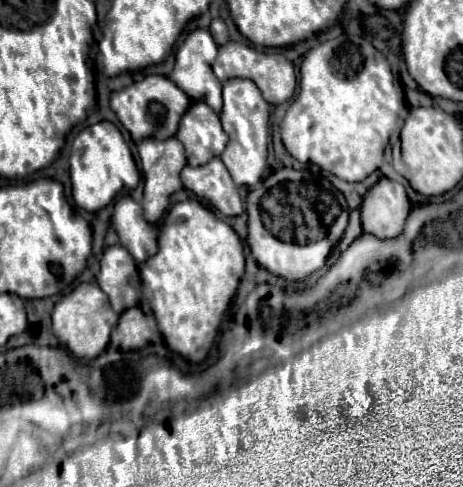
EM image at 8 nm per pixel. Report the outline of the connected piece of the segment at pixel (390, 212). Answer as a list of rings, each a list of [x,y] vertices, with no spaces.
[[[381,178],[363,198],[361,222],[363,232],[377,238],[395,238],[403,232],[411,202],[403,184]]]

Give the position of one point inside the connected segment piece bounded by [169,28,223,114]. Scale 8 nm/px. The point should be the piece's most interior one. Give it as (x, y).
(192, 73)

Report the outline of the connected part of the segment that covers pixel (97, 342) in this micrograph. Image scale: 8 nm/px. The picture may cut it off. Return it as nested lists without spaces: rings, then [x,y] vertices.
[[[83,282],[73,292],[63,296],[53,308],[53,334],[69,348],[77,358],[97,358],[109,342],[109,334],[115,328],[119,314],[113,312],[107,294],[95,282]]]

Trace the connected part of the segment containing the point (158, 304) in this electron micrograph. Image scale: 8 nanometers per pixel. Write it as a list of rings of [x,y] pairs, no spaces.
[[[185,200],[177,202],[169,210],[163,225],[157,228],[157,241],[158,239],[159,252],[147,262],[137,264],[142,281],[142,294],[147,294],[145,298],[150,304],[154,318],[157,318],[157,326],[161,326],[159,332],[163,334],[167,346],[183,358],[191,358],[191,362],[203,362],[209,354],[209,348],[213,346],[223,314],[237,292],[239,278],[245,272],[245,256],[239,236],[231,226],[221,222],[211,210],[203,208],[197,200]]]

